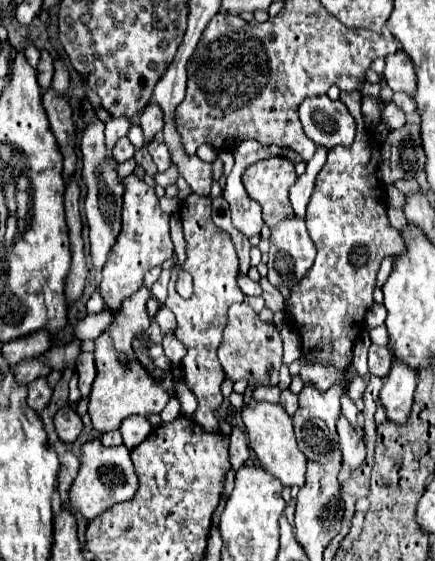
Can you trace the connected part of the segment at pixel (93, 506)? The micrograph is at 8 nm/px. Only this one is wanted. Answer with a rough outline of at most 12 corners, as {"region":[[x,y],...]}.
{"region":[[82,444],[70,504],[86,520],[130,500],[130,450]]}

